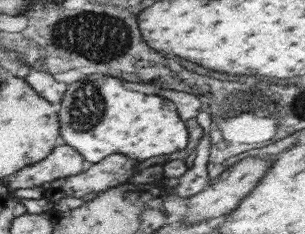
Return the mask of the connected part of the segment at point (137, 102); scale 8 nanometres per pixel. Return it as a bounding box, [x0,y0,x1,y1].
[56,76,187,164]

